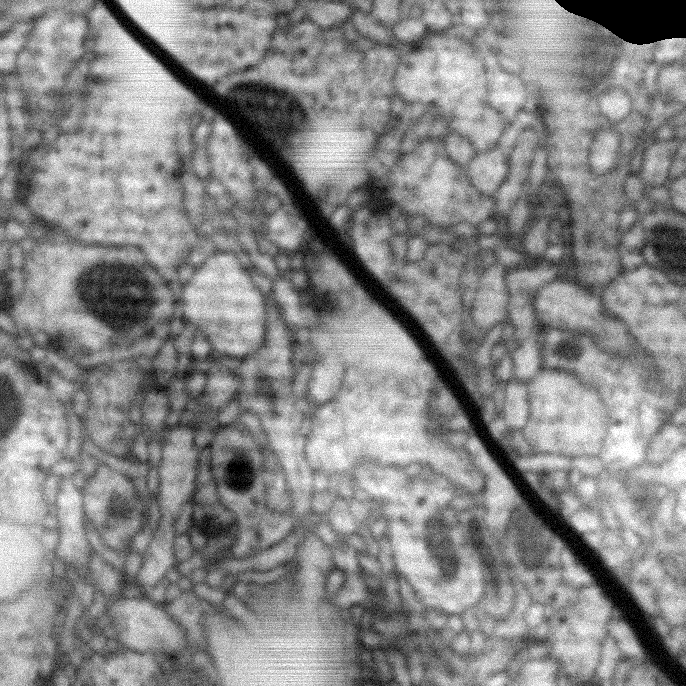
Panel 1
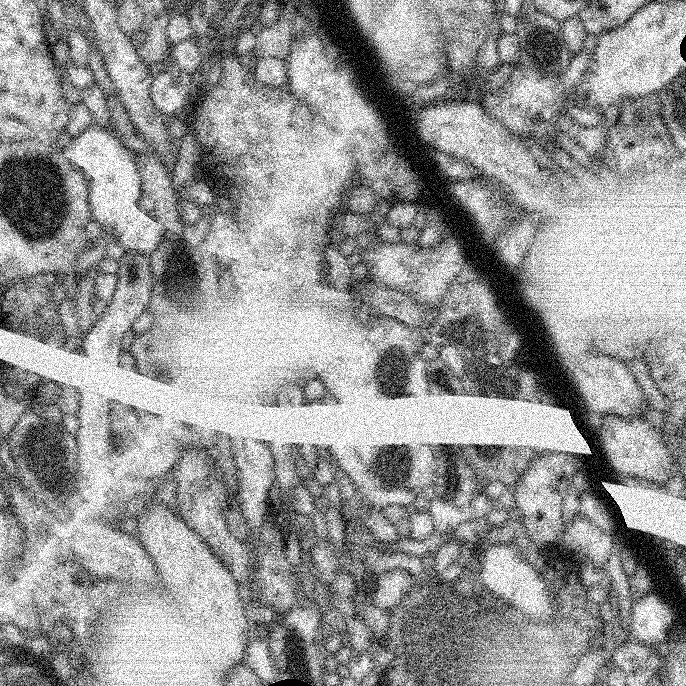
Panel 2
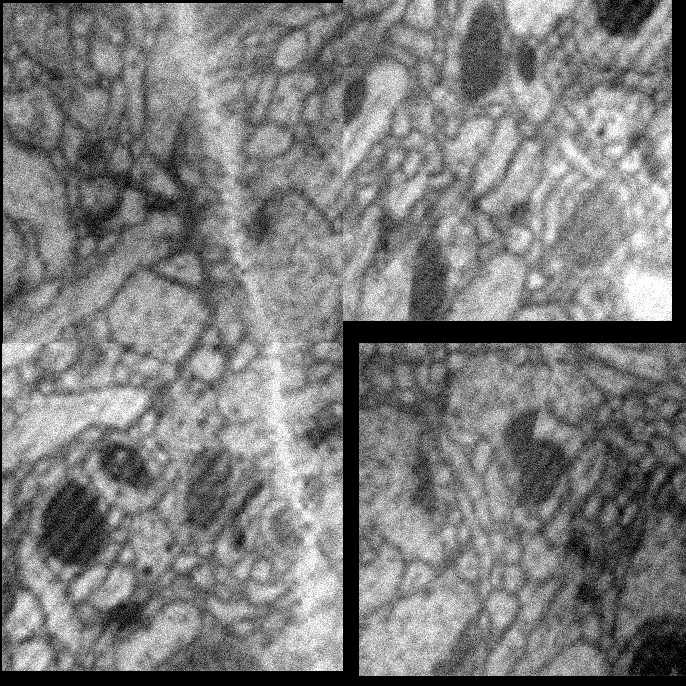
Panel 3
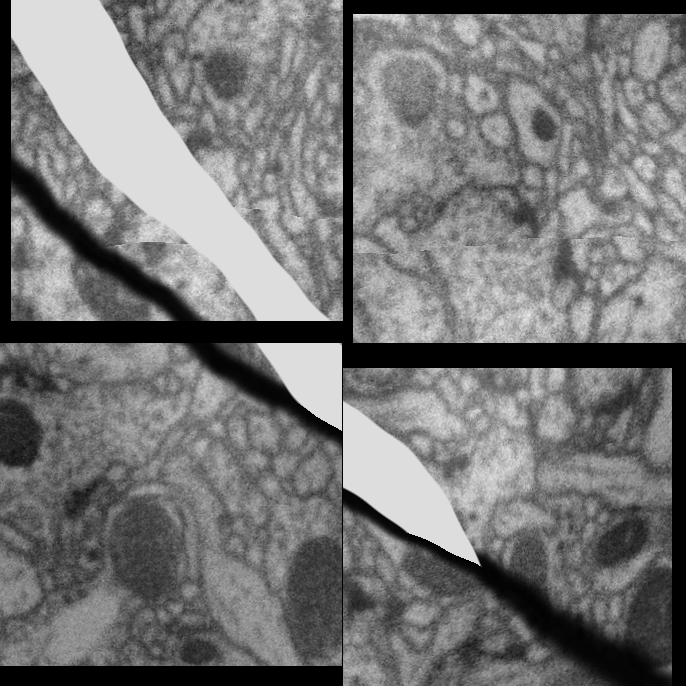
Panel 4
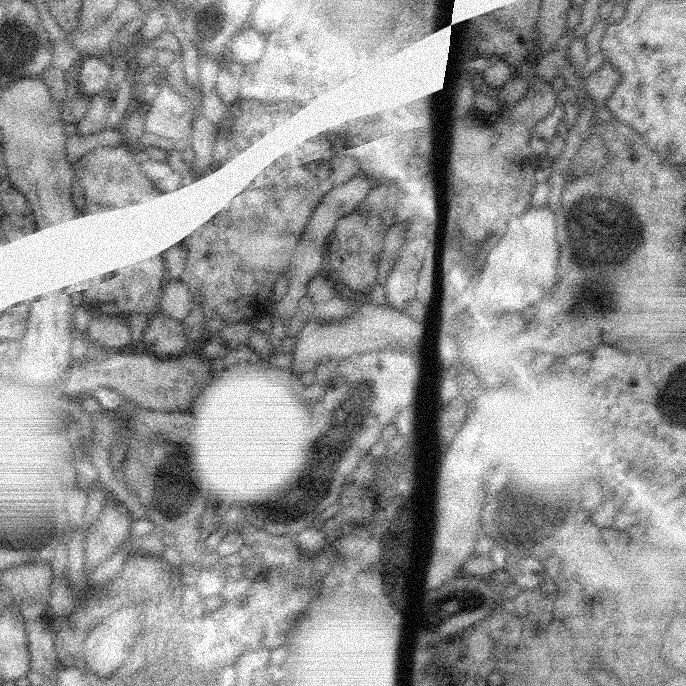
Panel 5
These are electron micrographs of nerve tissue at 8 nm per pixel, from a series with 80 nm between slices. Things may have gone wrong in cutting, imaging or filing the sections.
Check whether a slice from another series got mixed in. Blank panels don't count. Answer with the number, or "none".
none

